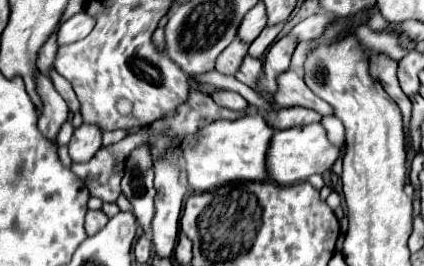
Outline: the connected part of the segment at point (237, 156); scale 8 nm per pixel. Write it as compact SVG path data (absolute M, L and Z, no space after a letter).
M245 115L237 121L215 121L203 127L199 135L191 137L185 147L185 171L189 185L198 192L213 191L227 183L239 181L263 181L269 177L265 157L273 129L261 115Z

